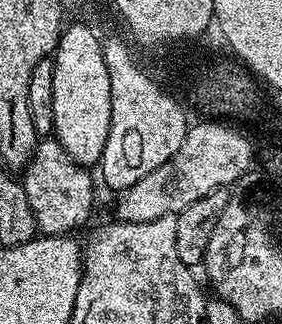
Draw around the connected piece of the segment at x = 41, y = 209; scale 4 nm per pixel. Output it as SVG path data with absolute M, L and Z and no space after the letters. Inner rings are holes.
M53 138L39 139L34 147L34 153L26 164L20 179L24 186L24 194L28 194L28 206L32 206L32 214L38 223L38 230L44 236L61 236L63 234L77 233L81 224L90 220L90 211L94 208L94 180L89 176L83 165L76 163L70 155L60 146L60 142Z

